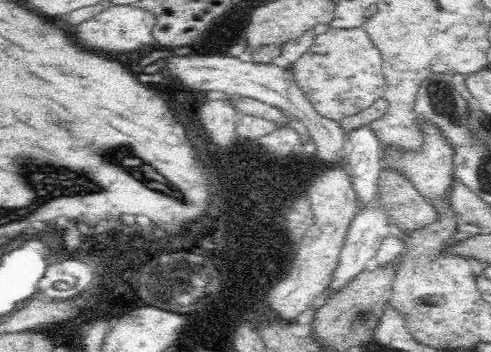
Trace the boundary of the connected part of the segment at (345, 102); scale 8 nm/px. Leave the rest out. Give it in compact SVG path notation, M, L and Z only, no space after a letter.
M360 26L354 30L327 30L316 36L310 51L296 62L294 77L300 91L320 117L342 123L348 117L367 109L376 99L383 98L386 85L382 64L383 55Z

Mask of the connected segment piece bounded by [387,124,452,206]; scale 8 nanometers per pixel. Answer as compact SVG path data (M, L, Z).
M422 124L426 142L418 154L397 154L388 152L389 164L404 171L408 180L416 186L420 194L432 198L440 206L440 198L448 190L449 176L452 174L452 151L445 144L438 131L430 125Z

